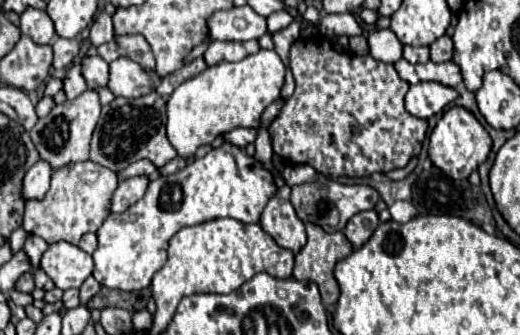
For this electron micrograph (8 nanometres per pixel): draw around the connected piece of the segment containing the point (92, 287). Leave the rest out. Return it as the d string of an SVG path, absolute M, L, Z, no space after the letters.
M88 277L80 287L80 303L86 305L98 291L100 291L100 283L94 277Z

